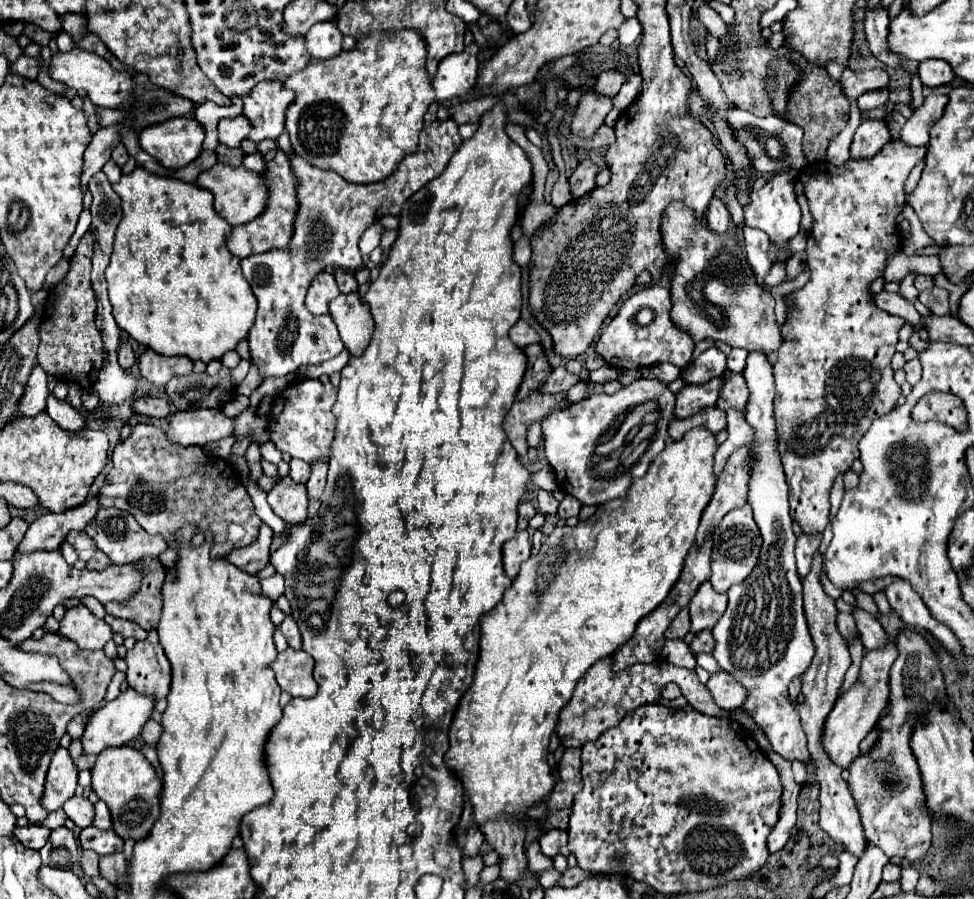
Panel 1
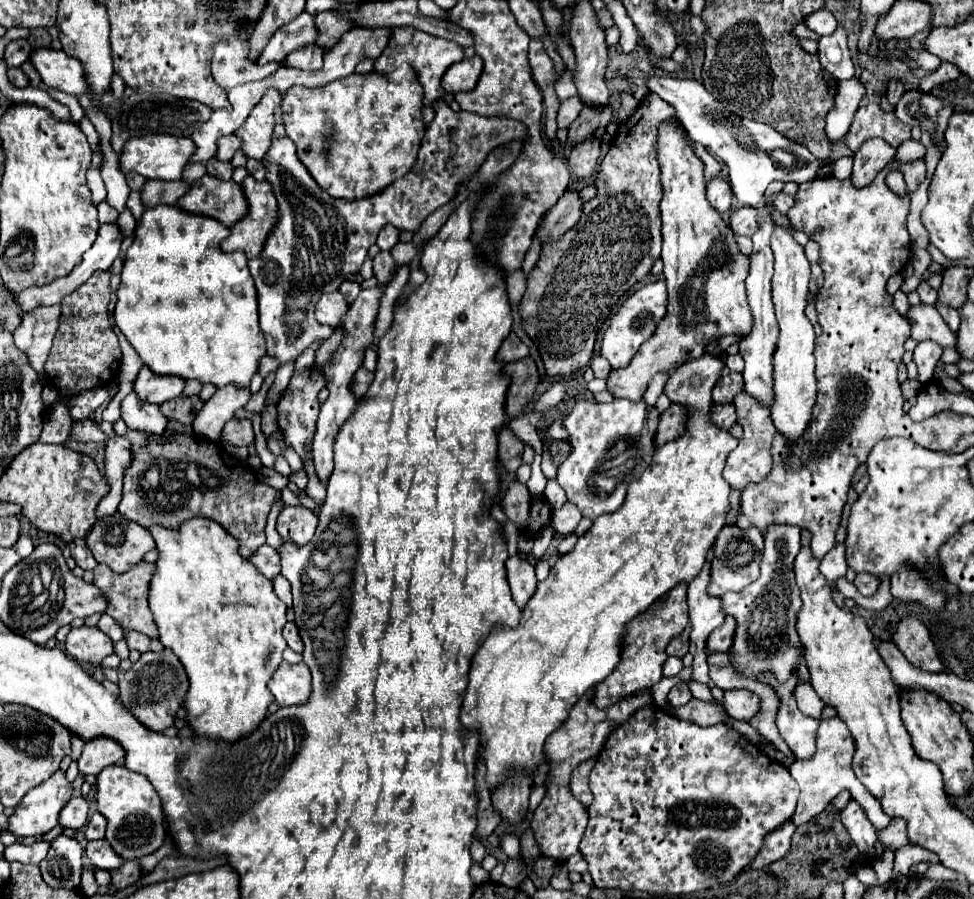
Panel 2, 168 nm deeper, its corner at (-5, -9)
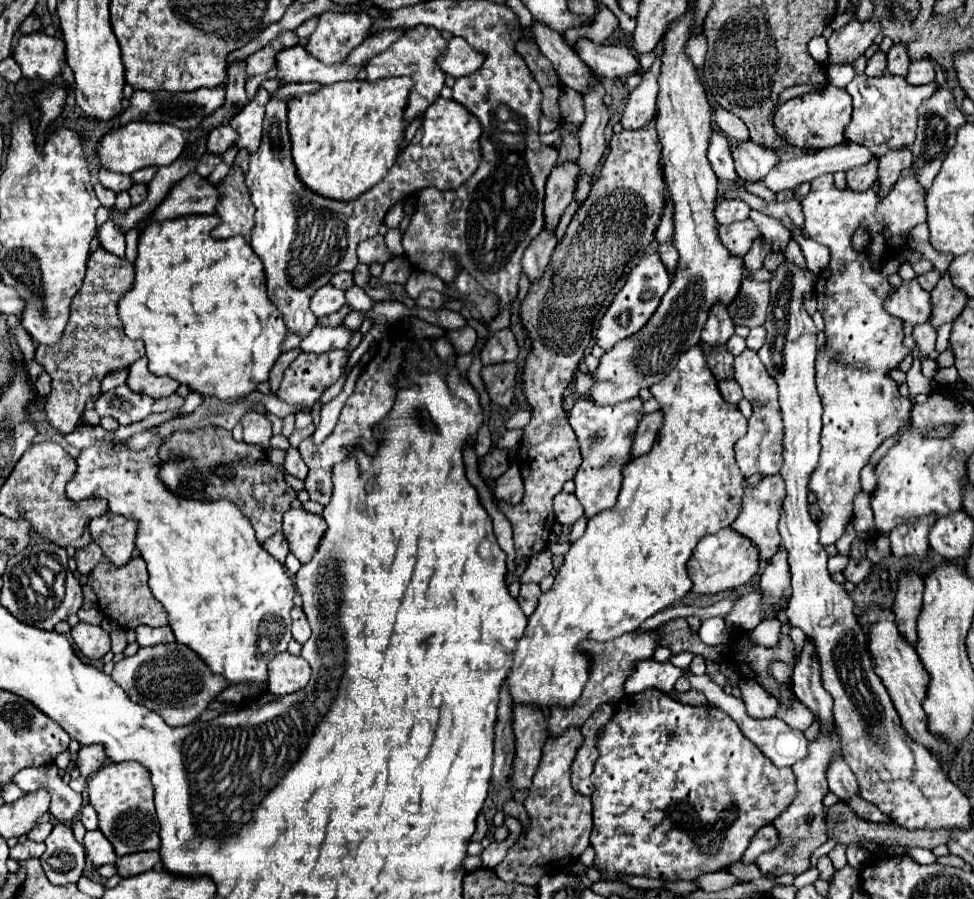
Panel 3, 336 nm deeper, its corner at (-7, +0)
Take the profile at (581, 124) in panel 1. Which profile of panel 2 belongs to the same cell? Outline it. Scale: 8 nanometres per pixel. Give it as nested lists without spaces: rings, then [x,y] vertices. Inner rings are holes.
[[[595,132],[589,134],[589,138],[581,142],[581,146],[573,146],[569,156],[569,170],[573,172],[573,176],[575,178],[591,176],[597,168],[599,152],[601,152],[601,138],[597,138]]]

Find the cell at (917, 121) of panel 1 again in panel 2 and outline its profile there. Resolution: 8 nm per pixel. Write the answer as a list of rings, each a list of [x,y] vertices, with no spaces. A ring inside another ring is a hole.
[[[905,140],[899,148],[897,148],[897,156],[895,156],[895,162],[911,162],[911,160],[919,160],[919,158],[925,158],[927,154],[927,148],[921,140]]]

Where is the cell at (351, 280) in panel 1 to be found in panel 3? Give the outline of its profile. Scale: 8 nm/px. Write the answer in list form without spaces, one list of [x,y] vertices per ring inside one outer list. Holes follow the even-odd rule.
[[[337,273],[335,277],[331,277],[331,281],[329,281],[333,287],[337,287],[337,289],[349,289],[349,287],[353,287],[353,273]]]

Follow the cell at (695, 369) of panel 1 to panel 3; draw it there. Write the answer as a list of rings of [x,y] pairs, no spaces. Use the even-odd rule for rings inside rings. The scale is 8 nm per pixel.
[[[697,345],[691,347],[681,355],[677,367],[665,379],[651,385],[649,391],[659,401],[659,411],[663,413],[657,439],[649,453],[627,463],[617,505],[589,519],[585,535],[571,543],[551,591],[539,597],[539,605],[529,617],[525,635],[515,649],[515,665],[505,679],[515,705],[523,703],[541,707],[543,711],[547,711],[549,705],[573,705],[587,683],[587,669],[591,665],[583,653],[575,653],[577,643],[585,637],[617,637],[631,633],[647,617],[681,599],[691,589],[687,561],[699,539],[729,527],[741,509],[745,487],[743,475],[735,463],[733,445],[745,435],[747,419],[737,405],[727,405],[723,401],[703,351]]]

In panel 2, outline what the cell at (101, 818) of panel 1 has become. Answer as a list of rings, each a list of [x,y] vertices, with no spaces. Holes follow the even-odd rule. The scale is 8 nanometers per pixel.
[[[93,812],[85,826],[85,836],[87,840],[99,840],[105,838],[105,816],[101,812]]]

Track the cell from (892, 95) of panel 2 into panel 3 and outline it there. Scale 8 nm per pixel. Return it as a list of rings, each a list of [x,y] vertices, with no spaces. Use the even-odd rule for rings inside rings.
[[[897,43],[897,45],[893,45],[889,49],[889,53],[887,53],[887,69],[893,75],[901,75],[901,77],[907,75],[909,55],[907,55],[907,49],[905,49],[905,43]]]

